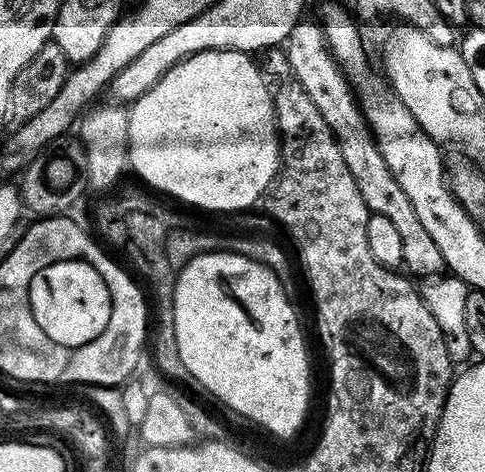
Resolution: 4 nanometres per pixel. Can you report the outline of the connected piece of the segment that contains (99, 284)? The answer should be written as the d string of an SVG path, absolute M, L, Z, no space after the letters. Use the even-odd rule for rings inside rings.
M65 260L47 266L34 276L28 299L44 336L60 348L86 345L104 331L106 320L110 320L110 292L89 262Z

